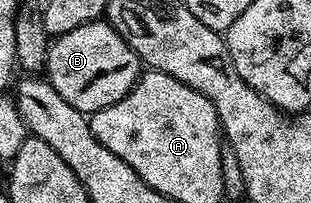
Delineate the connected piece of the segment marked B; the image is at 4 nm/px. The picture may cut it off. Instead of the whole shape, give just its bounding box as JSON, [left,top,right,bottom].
[46,19,142,115]

